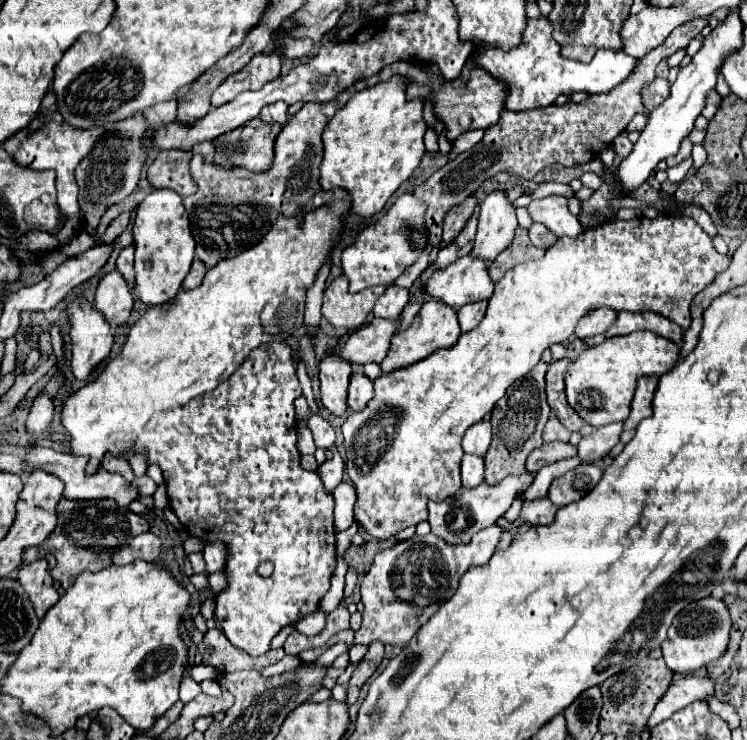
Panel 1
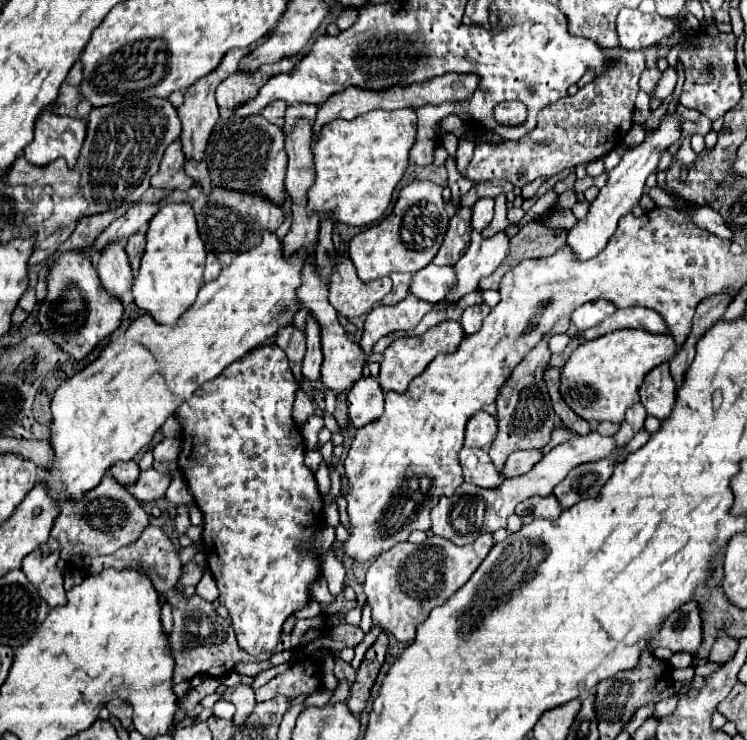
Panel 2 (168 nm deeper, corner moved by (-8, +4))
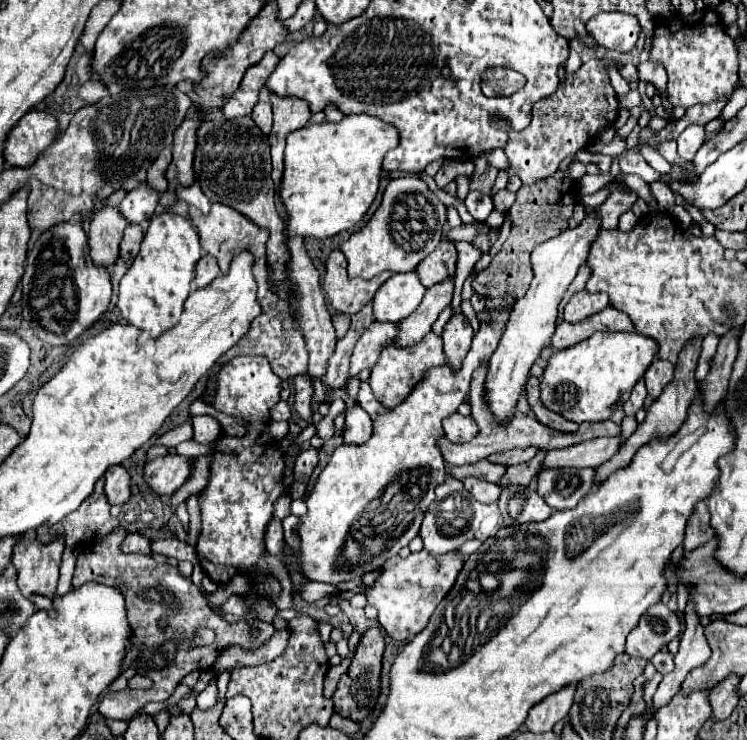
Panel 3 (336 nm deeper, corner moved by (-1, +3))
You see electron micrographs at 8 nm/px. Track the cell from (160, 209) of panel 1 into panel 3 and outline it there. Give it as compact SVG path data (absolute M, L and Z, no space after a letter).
M176 213L154 215L138 257L120 281L118 309L122 317L152 337L170 329L178 321L182 305L192 291L194 267L200 257L200 239L188 219Z

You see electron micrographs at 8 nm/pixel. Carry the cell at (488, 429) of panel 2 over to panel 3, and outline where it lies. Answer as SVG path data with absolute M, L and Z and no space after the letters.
M454 413L442 421L444 435L452 443L466 443L478 433L478 425L472 417L464 417L460 413Z

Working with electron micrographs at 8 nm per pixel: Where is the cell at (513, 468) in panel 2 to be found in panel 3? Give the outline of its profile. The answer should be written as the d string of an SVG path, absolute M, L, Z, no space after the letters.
M486 459L472 463L472 465L462 465L462 467L450 467L450 475L454 479L466 479L466 477L478 477L490 483L498 483L500 477L506 473L504 465L494 465Z

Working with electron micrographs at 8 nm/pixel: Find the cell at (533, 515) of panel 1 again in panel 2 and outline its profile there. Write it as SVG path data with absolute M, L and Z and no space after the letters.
M549 494L549 496L531 496L529 500L521 502L515 512L521 516L523 524L529 524L537 518L557 520L559 514L563 512L563 508L561 508L561 504L557 504L557 498L553 494Z

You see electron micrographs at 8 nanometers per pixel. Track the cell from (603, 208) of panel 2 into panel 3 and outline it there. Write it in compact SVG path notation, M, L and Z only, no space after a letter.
M588 213L582 225L578 225L576 229L566 229L558 237L540 243L532 251L530 263L532 263L534 279L530 283L528 293L522 299L518 299L516 305L512 307L504 333L498 341L498 347L490 357L488 375L486 375L486 405L492 411L492 417L498 425L506 425L514 417L514 409L528 381L530 367L534 365L544 343L550 341L556 329L558 305L562 301L562 295L576 277L578 267L586 261L590 245L598 233L598 227L600 227L598 217L594 213Z

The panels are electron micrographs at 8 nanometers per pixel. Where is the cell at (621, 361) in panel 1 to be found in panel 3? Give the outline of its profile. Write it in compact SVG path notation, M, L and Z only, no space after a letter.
M594 333L592 337L554 353L540 381L540 401L546 409L574 421L596 423L612 415L612 405L620 399L622 389L632 391L658 353L654 339L640 333Z

